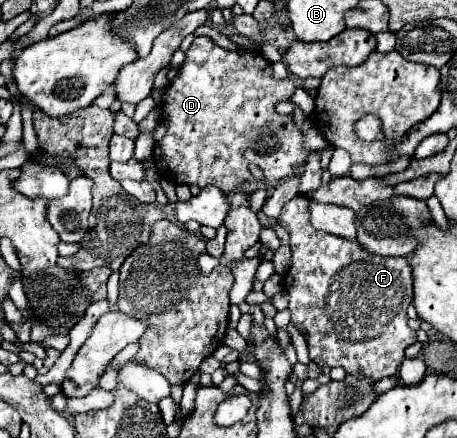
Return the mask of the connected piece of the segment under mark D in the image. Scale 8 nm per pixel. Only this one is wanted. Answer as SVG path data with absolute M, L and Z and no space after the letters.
M196 36L186 52L186 62L180 68L180 74L174 82L168 86L168 94L162 102L164 120L168 122L166 136L157 142L153 152L154 165L158 174L168 178L170 182L178 184L196 184L200 188L204 186L216 186L224 192L234 192L240 188L244 180L250 182L250 192L258 190L256 178L250 174L248 164L254 162L262 168L268 190L274 188L282 178L288 178L296 174L302 164L306 162L306 156L310 152L304 152L302 148L302 132L294 124L292 116L278 114L274 110L276 102L290 100L296 90L296 84L292 80L274 80L272 78L272 64L262 58L260 52L250 50L224 50L212 38L208 36Z

